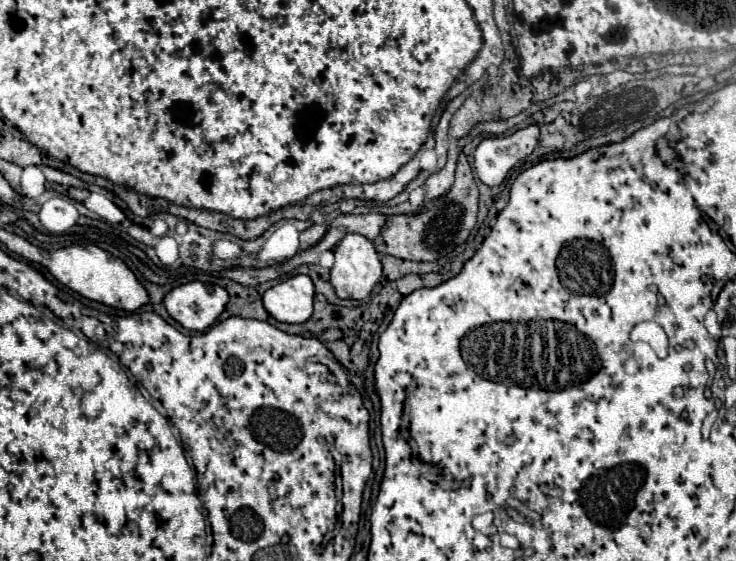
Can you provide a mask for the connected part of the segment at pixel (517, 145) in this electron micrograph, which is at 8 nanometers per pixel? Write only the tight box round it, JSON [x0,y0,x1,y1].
[474,123,540,187]

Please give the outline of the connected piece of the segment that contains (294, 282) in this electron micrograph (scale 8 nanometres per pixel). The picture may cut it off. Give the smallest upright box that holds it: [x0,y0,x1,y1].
[264,275,314,323]

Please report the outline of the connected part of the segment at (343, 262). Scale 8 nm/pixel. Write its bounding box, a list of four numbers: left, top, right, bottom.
[330,233,382,299]

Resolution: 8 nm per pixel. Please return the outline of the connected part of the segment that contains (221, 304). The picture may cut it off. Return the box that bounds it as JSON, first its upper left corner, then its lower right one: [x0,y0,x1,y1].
[164,281,230,331]

